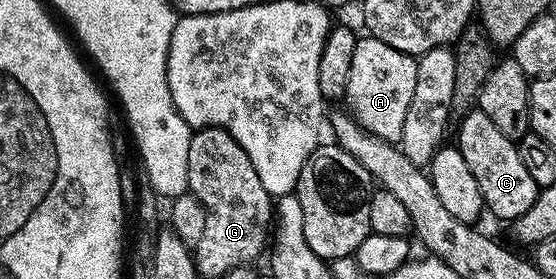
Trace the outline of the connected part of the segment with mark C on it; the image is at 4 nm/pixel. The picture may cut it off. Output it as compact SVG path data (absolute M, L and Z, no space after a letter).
M473 109L462 115L459 126L457 145L461 156L465 156L465 164L469 164L469 172L473 172L477 180L477 188L481 188L483 205L488 211L492 210L499 218L513 220L521 216L521 212L529 212L533 200L537 200L540 187L529 176L525 164L521 164L518 145L505 132L501 132L485 116L485 112Z

